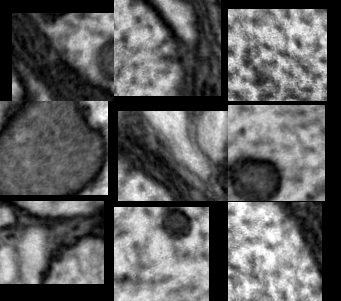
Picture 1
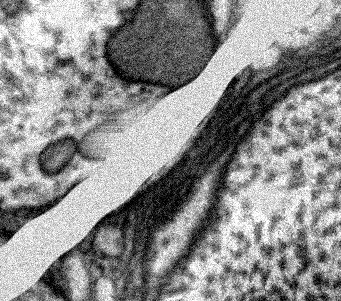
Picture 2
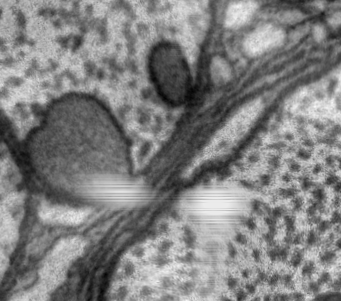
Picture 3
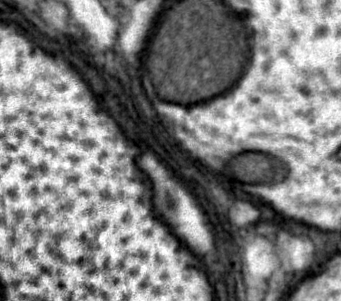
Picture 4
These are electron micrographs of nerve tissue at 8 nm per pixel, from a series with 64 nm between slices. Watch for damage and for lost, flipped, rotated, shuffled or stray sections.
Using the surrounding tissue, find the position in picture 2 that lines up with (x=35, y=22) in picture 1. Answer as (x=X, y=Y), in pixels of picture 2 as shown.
(x=217, y=117)

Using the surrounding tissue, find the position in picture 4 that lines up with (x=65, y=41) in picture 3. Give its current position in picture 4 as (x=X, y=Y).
(x=302, y=73)

